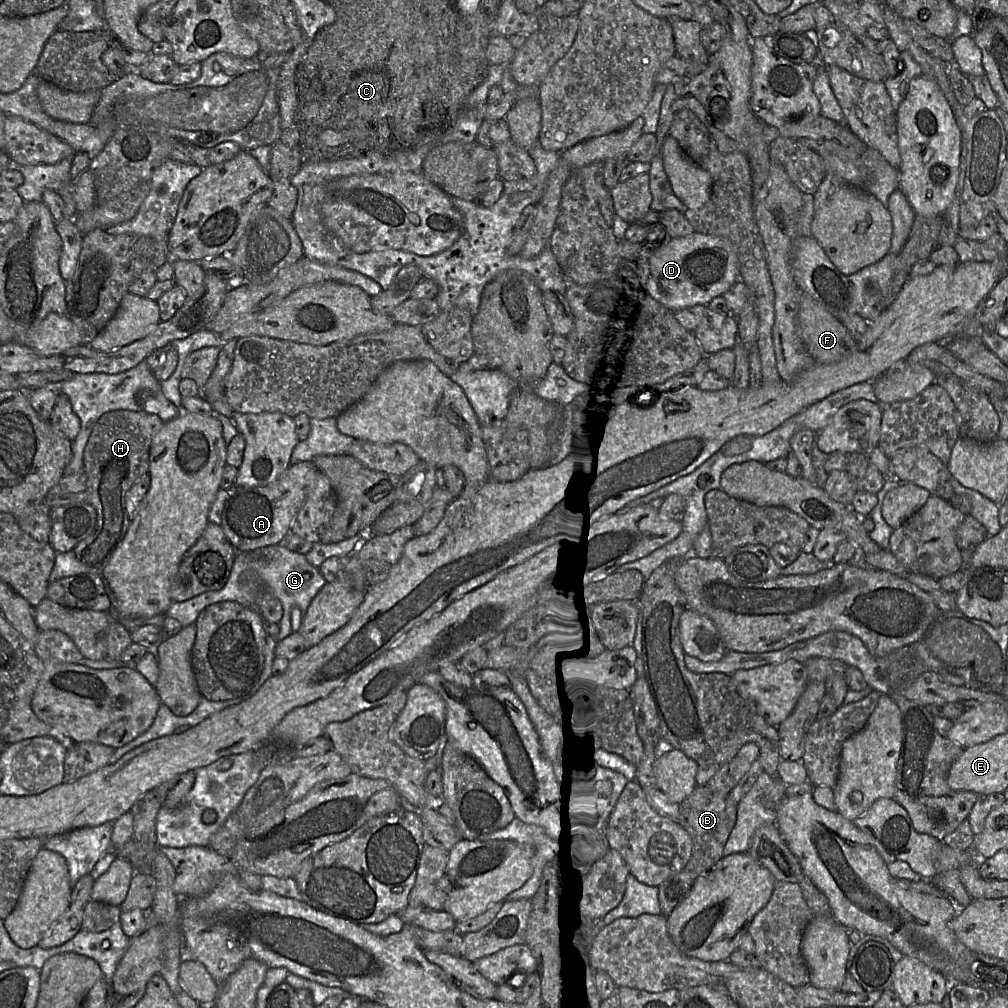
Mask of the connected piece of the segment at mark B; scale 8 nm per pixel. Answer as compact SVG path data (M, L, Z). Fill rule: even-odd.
M697 785L692 793L680 803L680 820L678 823L690 834L693 850L686 866L658 886L662 915L668 917L688 896L695 880L723 857L726 842L736 823L737 808L738 804L734 803L729 796L716 794L706 786Z

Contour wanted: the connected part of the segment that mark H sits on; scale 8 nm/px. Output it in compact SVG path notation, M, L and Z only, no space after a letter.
M115 410L102 415L89 436L83 454L83 470L87 477L86 492L97 511L92 534L73 549L84 565L103 571L116 546L124 539L130 519L126 511L126 494L142 475L149 473L149 452L153 437L164 422L154 414Z

